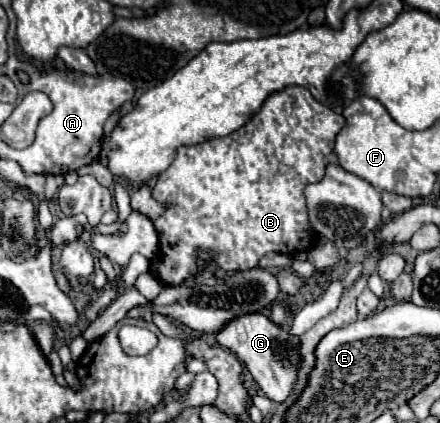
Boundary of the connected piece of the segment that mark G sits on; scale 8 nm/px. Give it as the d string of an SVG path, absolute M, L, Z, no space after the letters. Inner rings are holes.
M246 313L242 317L234 317L234 321L228 321L216 333L216 343L232 351L238 357L238 361L246 365L246 369L252 373L266 397L270 397L276 403L288 397L290 387L296 379L296 365L300 361L298 337L290 337L288 327L276 327L268 321L268 317L260 313Z

